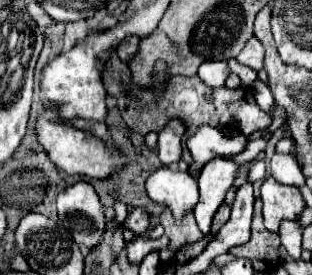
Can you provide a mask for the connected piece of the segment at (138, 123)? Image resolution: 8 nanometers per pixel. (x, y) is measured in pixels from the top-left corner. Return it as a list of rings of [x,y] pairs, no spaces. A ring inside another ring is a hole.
[[[113,49],[109,61],[105,63],[103,83],[108,95],[117,97],[117,107],[119,107],[119,111],[121,111],[121,115],[123,115],[123,119],[125,119],[125,123],[127,123],[127,127],[131,131],[137,131],[141,135],[147,135],[149,131],[157,131],[159,133],[165,127],[167,119],[171,119],[171,117],[183,119],[183,123],[187,125],[187,131],[183,136],[182,159],[187,163],[191,163],[191,159],[189,159],[189,149],[187,148],[186,140],[201,125],[223,125],[223,127],[235,125],[237,131],[243,131],[243,133],[263,131],[263,129],[267,129],[271,125],[271,117],[265,111],[261,111],[261,109],[259,109],[259,115],[257,115],[259,121],[239,121],[241,113],[243,113],[243,105],[241,105],[241,101],[237,101],[239,93],[231,91],[227,87],[217,87],[217,89],[207,87],[205,83],[201,83],[197,75],[192,77],[173,77],[167,83],[165,91],[149,93],[149,90],[139,88],[132,81],[129,68],[119,60],[115,49]],[[122,83],[131,87],[131,97],[123,91]]]

